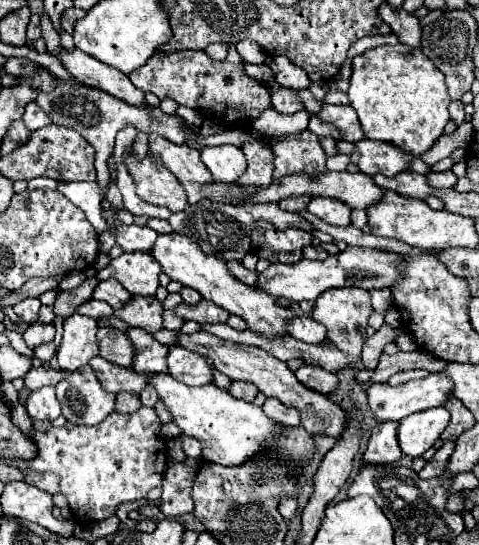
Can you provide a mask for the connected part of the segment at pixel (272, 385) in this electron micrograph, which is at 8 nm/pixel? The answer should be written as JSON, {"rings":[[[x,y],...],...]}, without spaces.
{"rings":[[[195,332],[195,334],[189,334],[189,336],[179,334],[177,344],[181,344],[183,348],[189,348],[189,350],[195,350],[203,356],[209,356],[215,362],[215,368],[221,370],[223,374],[227,374],[231,380],[253,382],[265,396],[273,396],[279,402],[283,402],[285,406],[291,406],[291,408],[299,410],[301,424],[311,436],[339,438],[343,434],[345,424],[347,424],[347,412],[339,404],[335,404],[329,396],[325,396],[321,392],[313,392],[311,388],[297,382],[295,374],[287,368],[287,364],[273,358],[273,356],[269,356],[269,352],[265,352],[263,348],[225,342],[225,340],[221,340],[213,334],[207,334],[207,332]]]}

